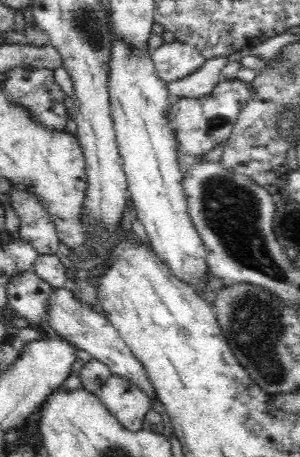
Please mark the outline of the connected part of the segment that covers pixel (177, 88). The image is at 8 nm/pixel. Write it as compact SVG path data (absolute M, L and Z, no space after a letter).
M227 56L212 58L203 62L202 68L176 82L167 84L168 93L173 101L179 98L200 98L212 92L212 88L223 80L221 70L228 64Z

